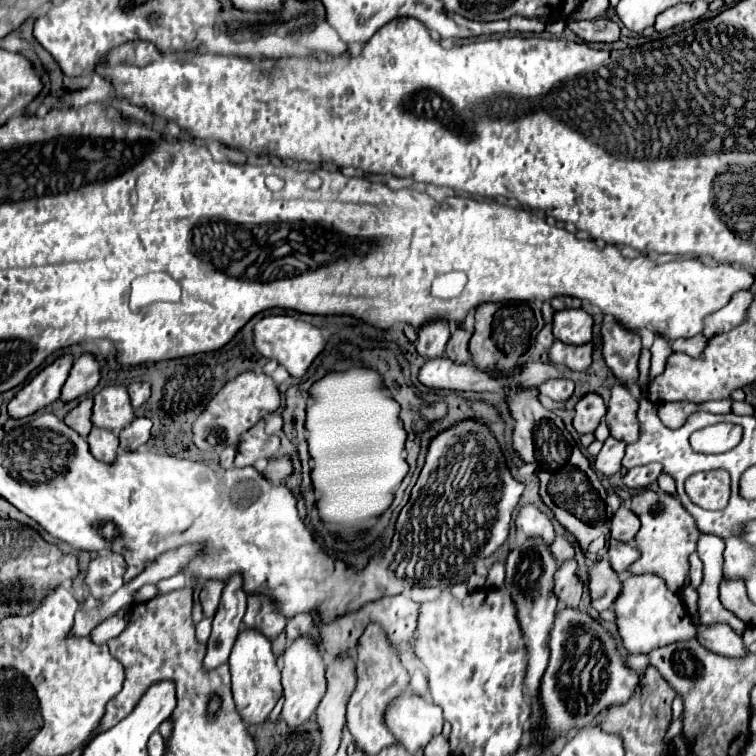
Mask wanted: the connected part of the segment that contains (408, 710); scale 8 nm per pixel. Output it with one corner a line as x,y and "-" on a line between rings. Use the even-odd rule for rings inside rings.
402,692
388,706
384,722
408,752
416,752
426,746
432,736
442,732
444,718
442,710
434,702
418,694

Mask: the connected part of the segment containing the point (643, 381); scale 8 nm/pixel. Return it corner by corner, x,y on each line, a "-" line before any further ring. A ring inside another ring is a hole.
643,348
641,350
639,363
638,363
640,375
637,381
637,385
640,388
644,387
648,382
650,363
651,363
651,353
649,349

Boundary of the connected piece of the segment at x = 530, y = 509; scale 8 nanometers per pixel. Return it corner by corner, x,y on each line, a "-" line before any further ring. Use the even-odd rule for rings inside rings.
524,504
516,518
516,528
524,532
530,538
544,538
544,542
554,540
554,528
550,518
536,506
536,504

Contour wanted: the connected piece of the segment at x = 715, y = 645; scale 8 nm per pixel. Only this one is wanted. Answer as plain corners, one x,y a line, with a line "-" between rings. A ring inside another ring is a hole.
714,624
714,626
698,626
698,642
708,648
710,652
718,652
720,656
732,656
732,658
744,658
748,652
742,644
742,636
732,632
726,624

